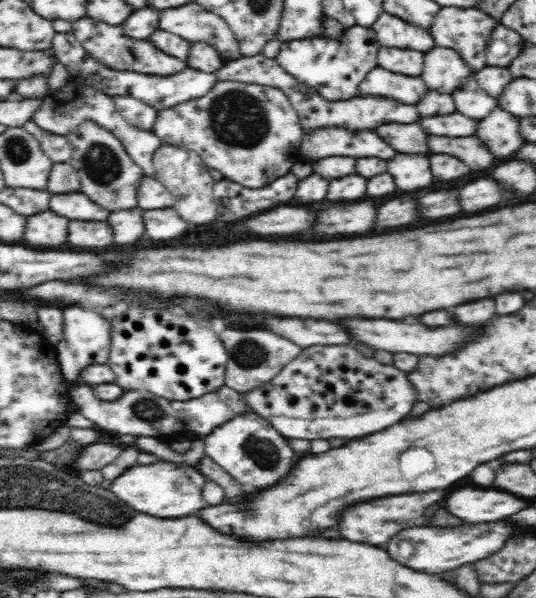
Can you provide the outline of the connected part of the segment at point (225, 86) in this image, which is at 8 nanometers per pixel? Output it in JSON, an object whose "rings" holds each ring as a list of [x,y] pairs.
{"rings":[[[218,81],[216,85],[196,99],[179,103],[157,112],[151,132],[169,146],[178,146],[196,152],[206,166],[217,169],[230,180],[244,187],[262,189],[278,177],[286,175],[296,161],[300,161],[299,144],[303,138],[298,112],[292,107],[288,96],[274,86],[238,81]]]}

